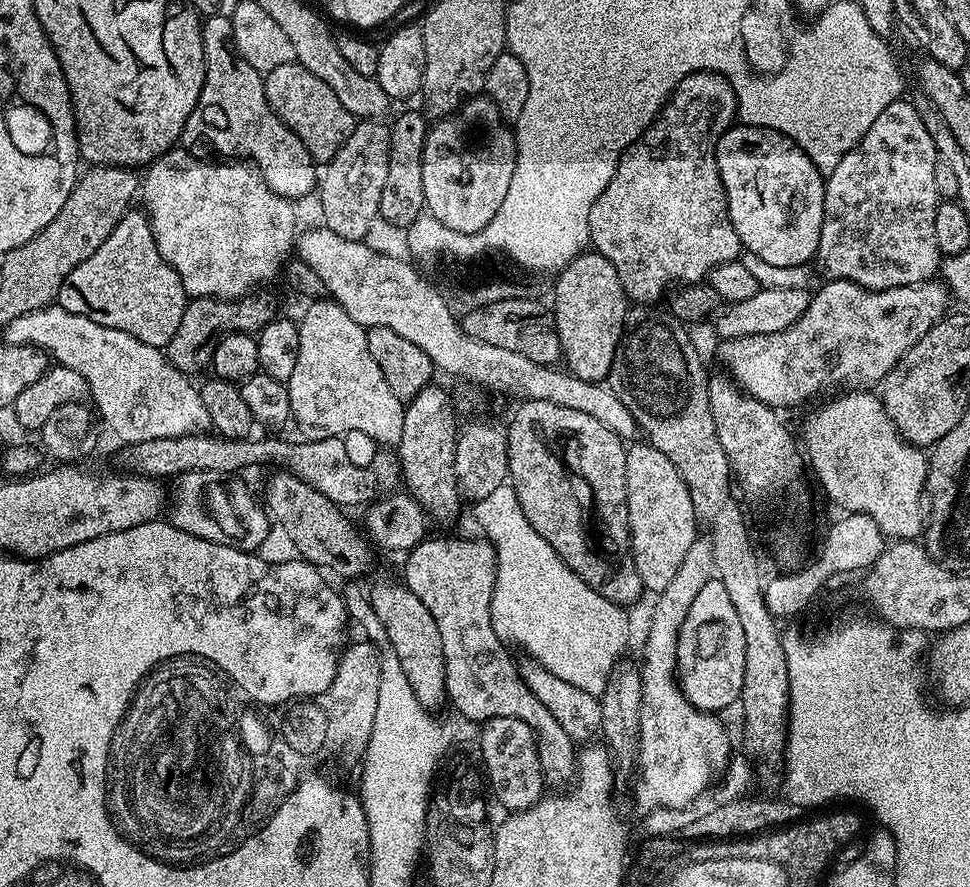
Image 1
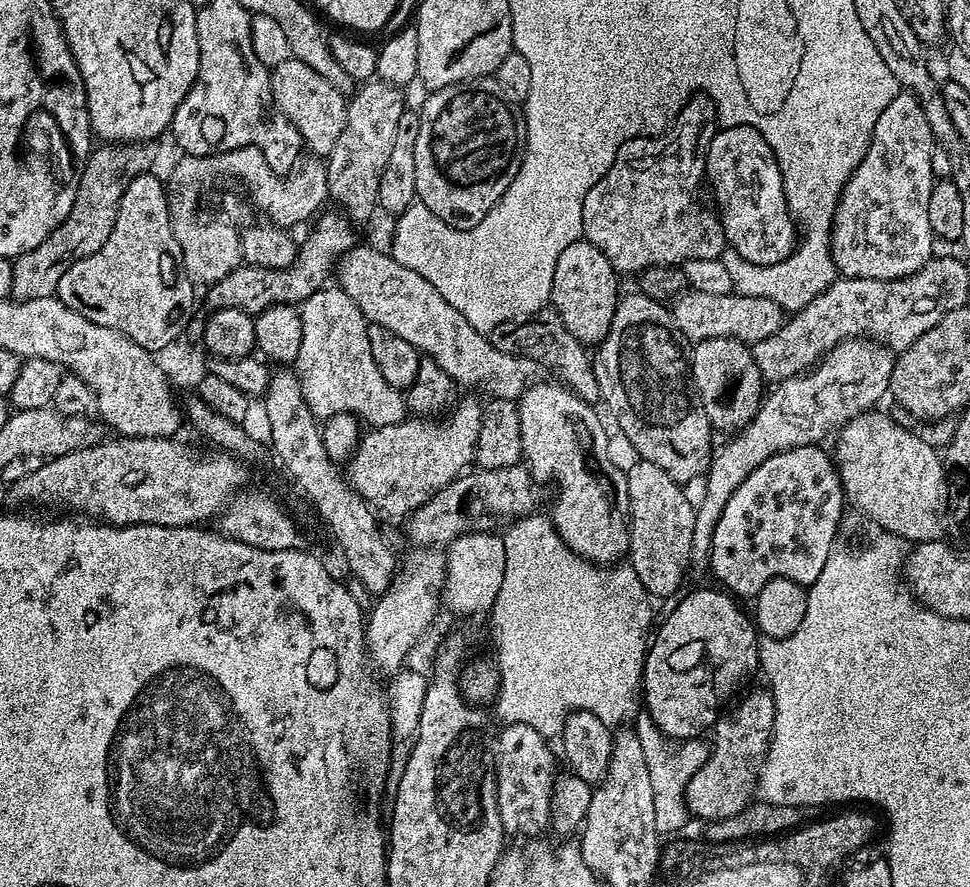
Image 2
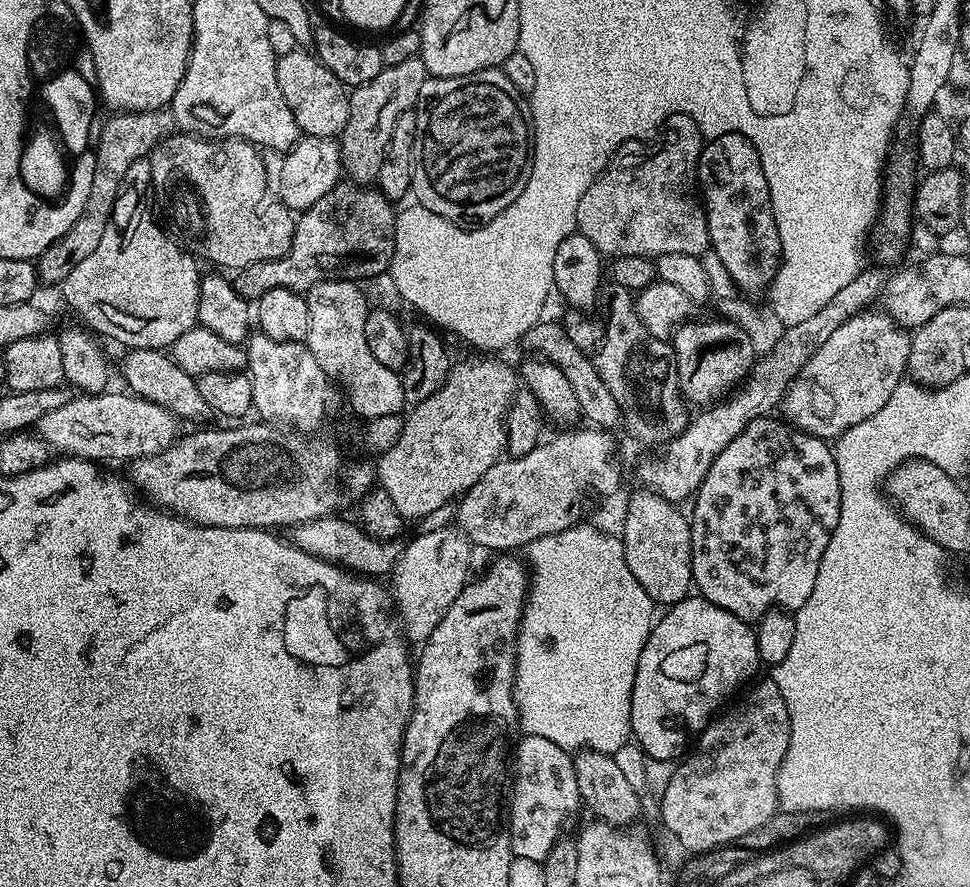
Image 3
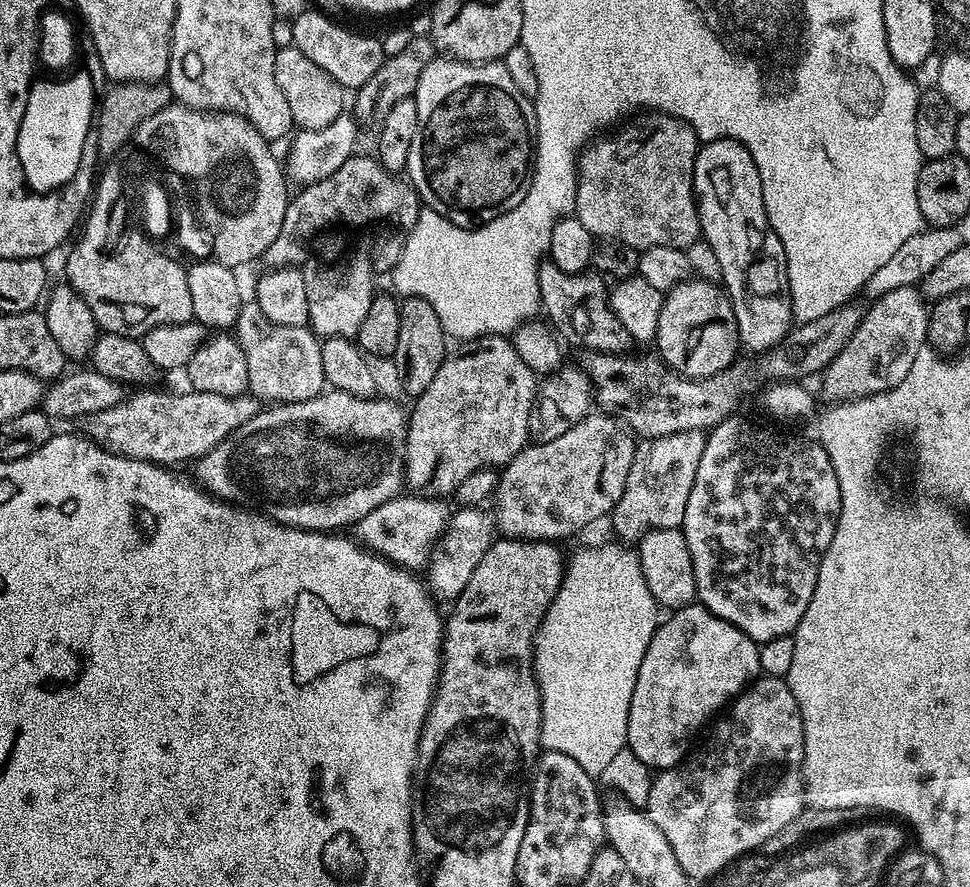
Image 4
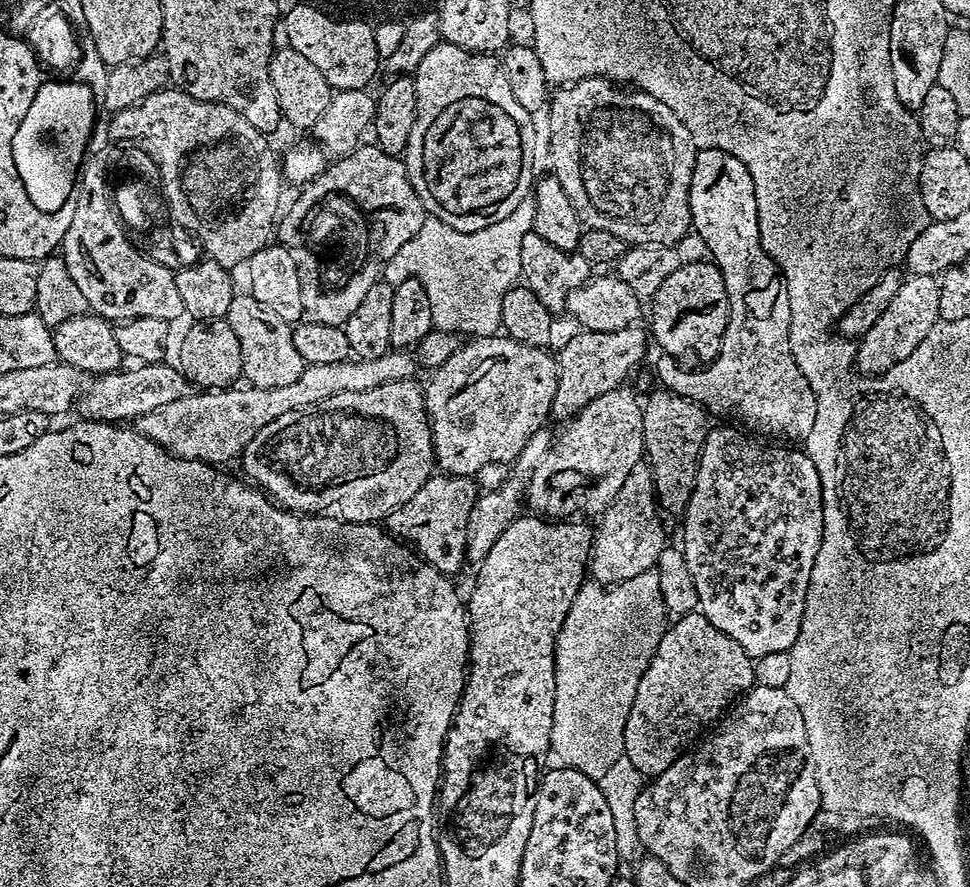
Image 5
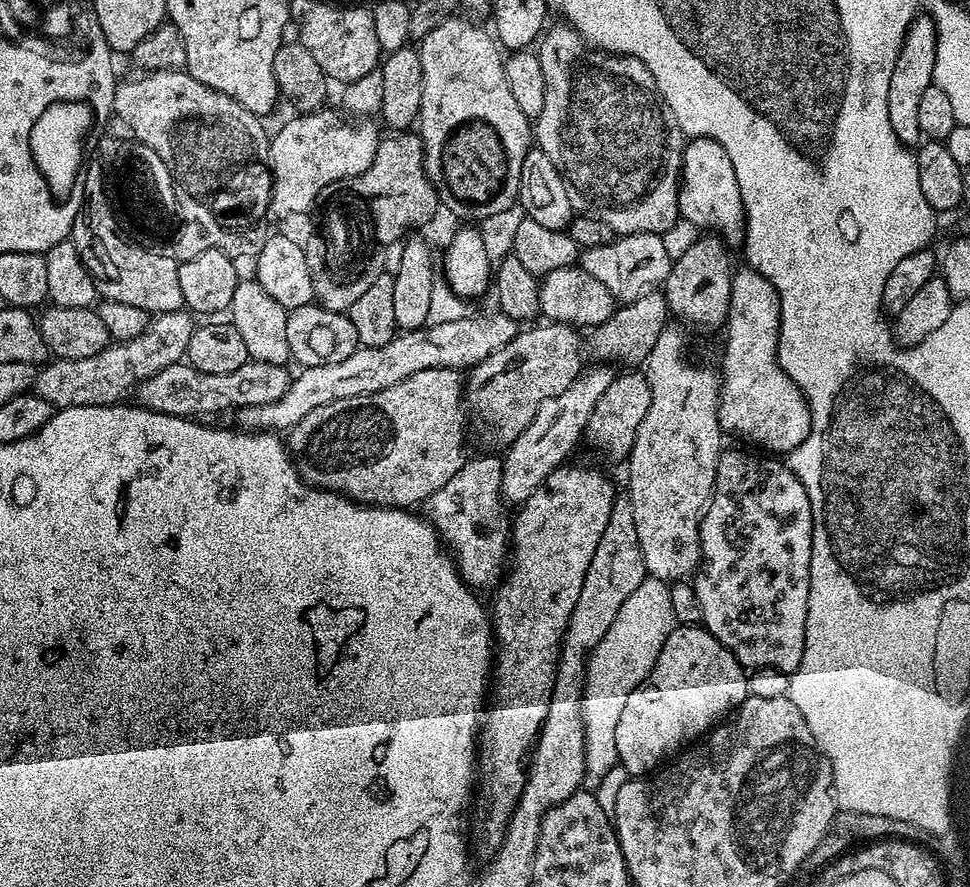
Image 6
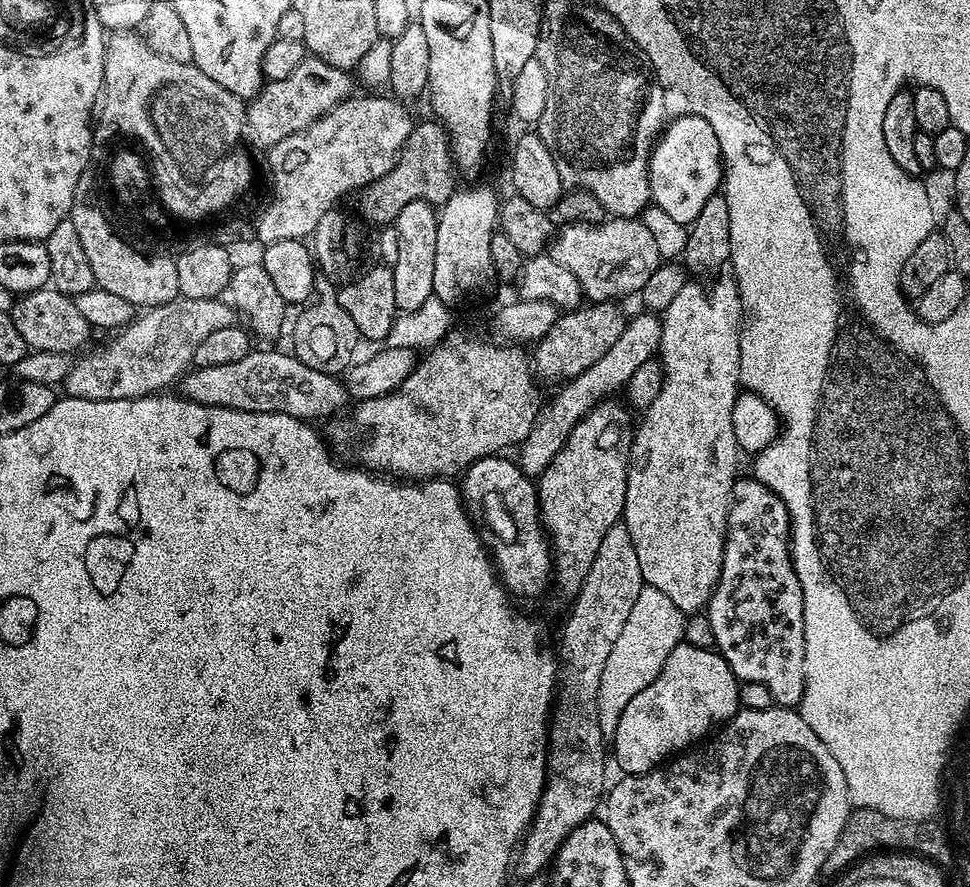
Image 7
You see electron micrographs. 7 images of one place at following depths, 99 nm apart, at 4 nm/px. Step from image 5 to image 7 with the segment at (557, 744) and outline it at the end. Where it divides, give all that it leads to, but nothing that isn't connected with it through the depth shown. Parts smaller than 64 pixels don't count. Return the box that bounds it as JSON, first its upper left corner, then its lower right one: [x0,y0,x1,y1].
[596,586,685,738]

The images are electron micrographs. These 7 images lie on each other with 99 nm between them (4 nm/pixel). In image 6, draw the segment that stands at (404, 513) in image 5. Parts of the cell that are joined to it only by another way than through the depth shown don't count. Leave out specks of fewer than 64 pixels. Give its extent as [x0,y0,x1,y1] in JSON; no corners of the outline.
[422,455,510,590]

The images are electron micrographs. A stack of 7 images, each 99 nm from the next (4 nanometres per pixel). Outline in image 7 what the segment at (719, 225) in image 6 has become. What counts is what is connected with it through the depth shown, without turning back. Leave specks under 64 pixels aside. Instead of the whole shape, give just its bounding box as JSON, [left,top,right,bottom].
[648,116,724,226]

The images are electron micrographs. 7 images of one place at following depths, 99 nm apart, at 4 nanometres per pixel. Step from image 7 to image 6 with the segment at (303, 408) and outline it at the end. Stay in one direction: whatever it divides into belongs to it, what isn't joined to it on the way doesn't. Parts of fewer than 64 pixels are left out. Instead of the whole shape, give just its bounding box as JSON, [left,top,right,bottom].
[134,359,290,418]

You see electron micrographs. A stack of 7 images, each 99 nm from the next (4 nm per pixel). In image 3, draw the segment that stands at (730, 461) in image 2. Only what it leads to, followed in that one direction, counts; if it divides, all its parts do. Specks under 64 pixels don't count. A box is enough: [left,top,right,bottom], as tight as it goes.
[782,311,912,441]

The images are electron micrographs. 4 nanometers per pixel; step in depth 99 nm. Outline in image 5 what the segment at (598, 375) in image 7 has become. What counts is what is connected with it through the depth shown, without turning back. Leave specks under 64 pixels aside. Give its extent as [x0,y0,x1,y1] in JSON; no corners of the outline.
[467,430,553,562]

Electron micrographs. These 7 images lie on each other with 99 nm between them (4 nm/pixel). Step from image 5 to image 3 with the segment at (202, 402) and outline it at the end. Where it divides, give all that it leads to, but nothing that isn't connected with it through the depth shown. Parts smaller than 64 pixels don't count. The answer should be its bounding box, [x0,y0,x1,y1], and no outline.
[34,390,178,462]

